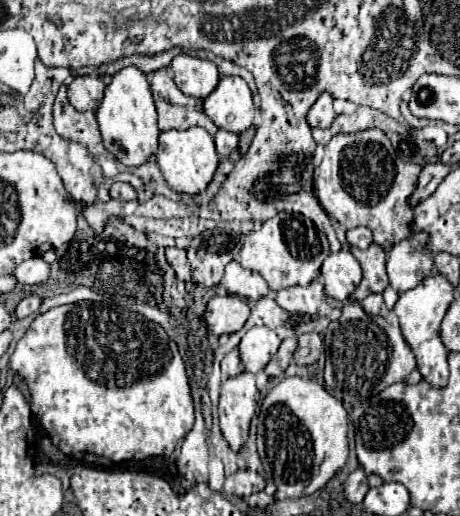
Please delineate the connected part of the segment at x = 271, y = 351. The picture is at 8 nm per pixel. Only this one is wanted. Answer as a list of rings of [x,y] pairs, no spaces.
[[[268,326],[250,328],[238,346],[244,368],[248,372],[256,374],[276,354],[278,346],[280,346],[280,338],[276,336],[276,332],[272,328],[268,328]]]

